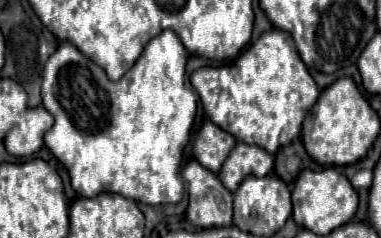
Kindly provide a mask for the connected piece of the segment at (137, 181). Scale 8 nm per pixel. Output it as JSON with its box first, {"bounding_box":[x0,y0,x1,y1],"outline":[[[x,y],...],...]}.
{"bounding_box":[41,30,197,204],"outline":[[[163,30],[149,40],[129,72],[117,82],[109,80],[105,70],[85,58],[69,42],[61,42],[57,52],[47,60],[43,70],[41,96],[43,106],[53,114],[55,124],[45,134],[45,146],[61,160],[71,176],[71,186],[77,194],[93,198],[101,192],[117,192],[125,198],[143,204],[177,204],[183,198],[185,186],[179,174],[183,150],[189,142],[189,132],[197,112],[197,98],[185,82],[185,64],[189,52],[173,30]]]}

